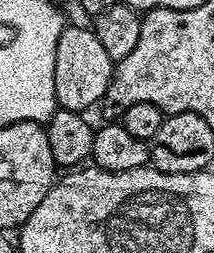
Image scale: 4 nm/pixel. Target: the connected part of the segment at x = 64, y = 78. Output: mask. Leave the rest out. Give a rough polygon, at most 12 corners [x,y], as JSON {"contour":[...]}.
{"contour":[[93,28],[55,46],[58,109],[102,103],[115,61]]}

